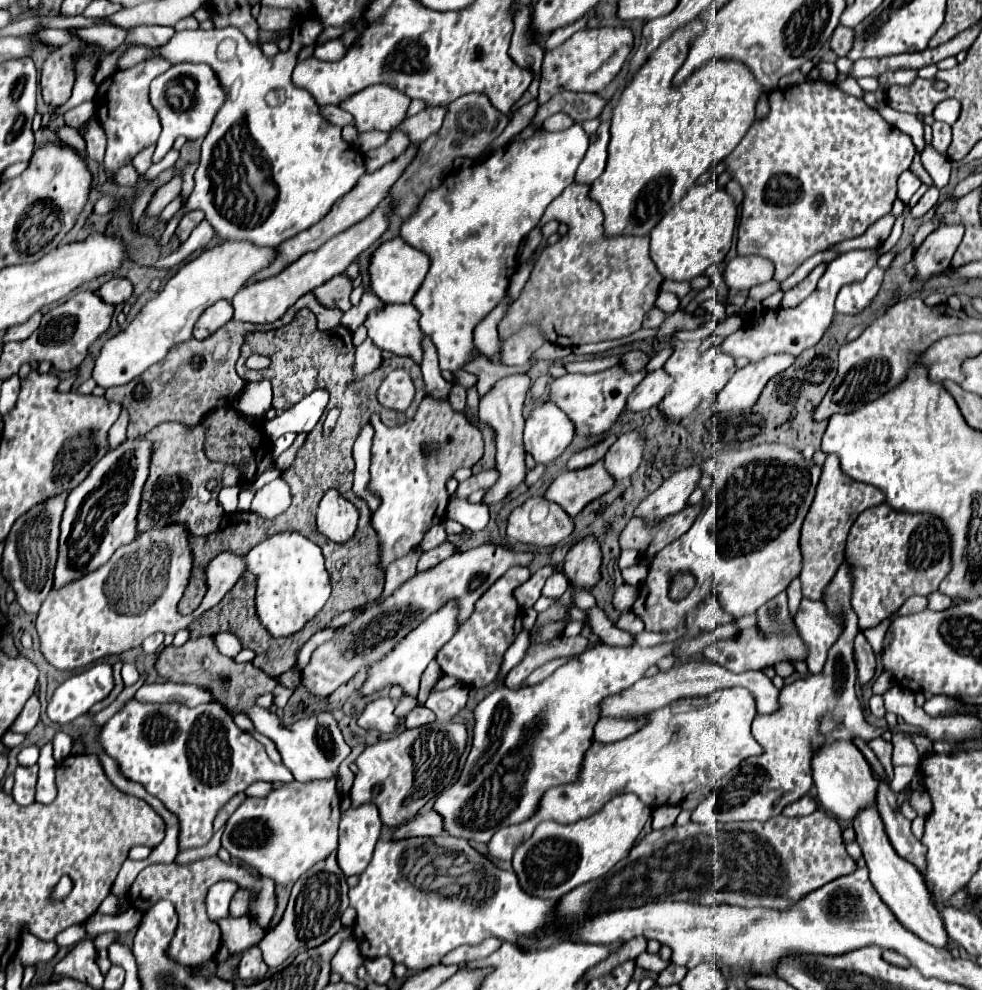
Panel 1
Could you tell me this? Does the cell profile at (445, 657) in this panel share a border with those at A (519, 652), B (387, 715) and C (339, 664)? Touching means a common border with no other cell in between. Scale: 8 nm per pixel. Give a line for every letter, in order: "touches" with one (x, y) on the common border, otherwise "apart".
A: touches (504, 653)
B: apart
C: touches (488, 589)

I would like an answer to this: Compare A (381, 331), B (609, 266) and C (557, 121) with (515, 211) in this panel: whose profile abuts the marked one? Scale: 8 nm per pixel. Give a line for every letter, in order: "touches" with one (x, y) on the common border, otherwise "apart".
A: touches (419, 318)
B: touches (558, 196)
C: touches (558, 130)

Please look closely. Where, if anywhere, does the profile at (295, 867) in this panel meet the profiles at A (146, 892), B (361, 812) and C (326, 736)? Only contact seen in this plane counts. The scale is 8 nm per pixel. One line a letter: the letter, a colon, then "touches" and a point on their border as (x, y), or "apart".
A: touches (269, 877)
B: touches (338, 823)
C: touches (313, 781)

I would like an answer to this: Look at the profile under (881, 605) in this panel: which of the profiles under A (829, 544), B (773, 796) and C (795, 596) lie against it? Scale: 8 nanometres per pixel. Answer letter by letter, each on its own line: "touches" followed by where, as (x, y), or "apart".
A: touches (852, 525)
B: touches (850, 595)
C: apart

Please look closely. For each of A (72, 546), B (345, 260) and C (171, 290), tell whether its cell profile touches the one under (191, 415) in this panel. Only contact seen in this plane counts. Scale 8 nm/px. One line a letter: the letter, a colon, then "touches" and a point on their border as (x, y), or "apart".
A: touches (136, 437)
B: touches (244, 321)
C: touches (149, 366)

